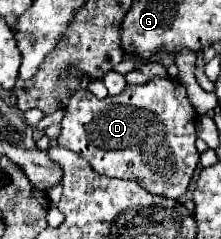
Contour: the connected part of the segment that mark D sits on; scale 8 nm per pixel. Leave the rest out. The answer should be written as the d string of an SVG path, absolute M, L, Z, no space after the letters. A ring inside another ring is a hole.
M64 73L62 79L72 81L76 87L74 95L68 101L66 115L62 119L62 133L58 137L58 145L72 149L80 157L84 157L94 171L106 175L106 177L116 177L116 179L128 179L128 181L138 181L146 191L152 195L162 195L170 199L180 199L188 183L194 175L194 169L198 165L200 153L196 151L196 111L190 105L186 97L186 87L178 81L174 83L172 79L152 79L146 85L128 85L126 91L118 97L106 97L106 99L96 99L92 93L84 91L78 83L78 79L70 73Z

